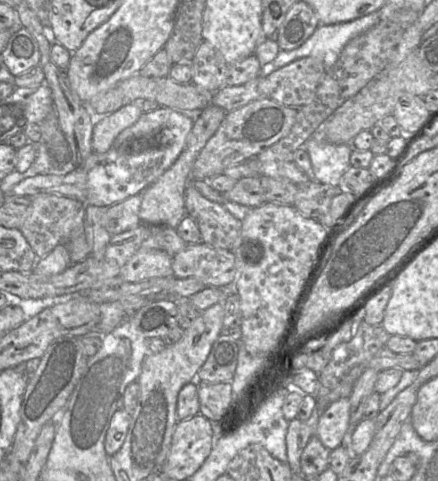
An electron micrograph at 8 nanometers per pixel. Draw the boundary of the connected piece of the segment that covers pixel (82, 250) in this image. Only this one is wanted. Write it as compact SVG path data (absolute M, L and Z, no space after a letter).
M56 194L34 195L19 231L37 256L44 258L57 245L65 244L71 263L79 263L91 255L84 229L85 209L86 205L71 197Z

